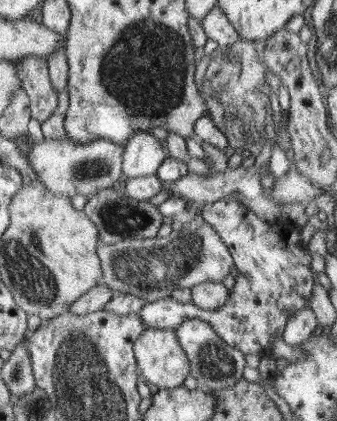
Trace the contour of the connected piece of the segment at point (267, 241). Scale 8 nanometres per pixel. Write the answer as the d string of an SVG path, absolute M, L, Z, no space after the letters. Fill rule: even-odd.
M232 193L224 195L217 202L205 204L201 208L200 218L217 233L221 243L229 251L235 266L237 275L234 279L234 286L227 293L227 301L219 309L211 310L199 309L192 302L179 303L171 297L146 302L138 311L145 324L145 329L174 329L185 318L195 315L202 322L207 322L226 345L237 349L241 354L251 353L259 360L263 355L273 355L270 344L271 335L273 333L281 333L280 335L282 335L289 314L301 308L309 308L308 299L311 297L313 285L315 285L316 277L313 276L309 268L311 253L309 253L308 247L303 246L299 229L285 224L279 219L275 223L266 223L234 199Z

